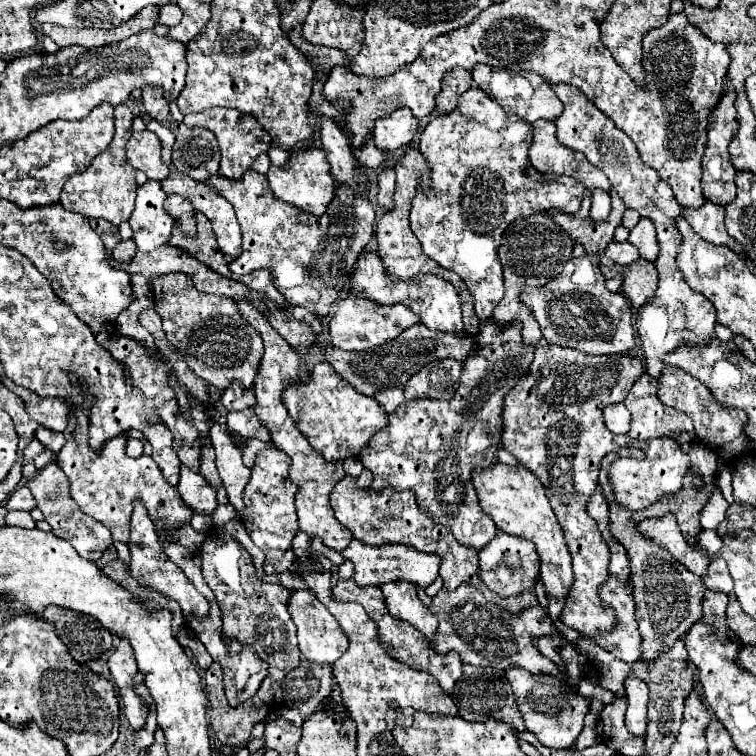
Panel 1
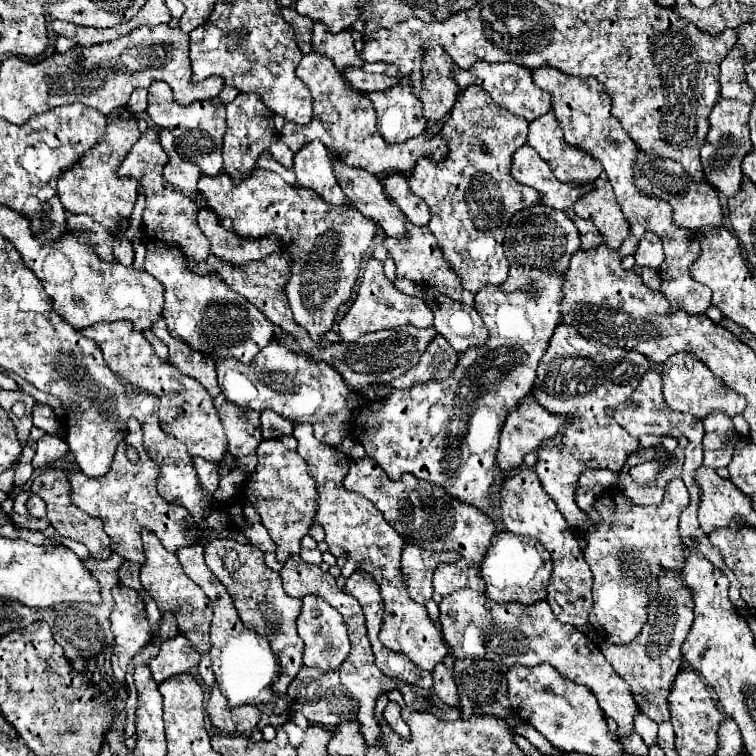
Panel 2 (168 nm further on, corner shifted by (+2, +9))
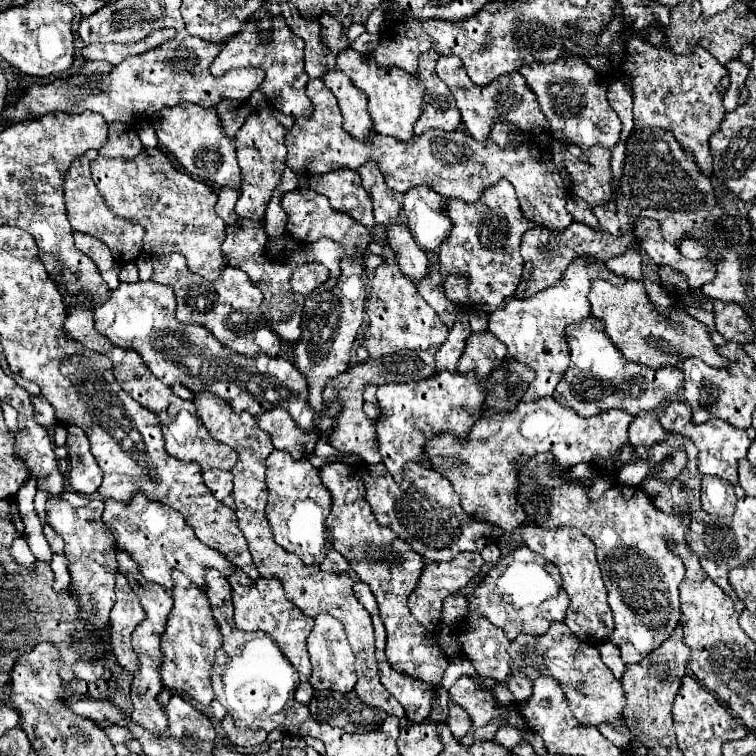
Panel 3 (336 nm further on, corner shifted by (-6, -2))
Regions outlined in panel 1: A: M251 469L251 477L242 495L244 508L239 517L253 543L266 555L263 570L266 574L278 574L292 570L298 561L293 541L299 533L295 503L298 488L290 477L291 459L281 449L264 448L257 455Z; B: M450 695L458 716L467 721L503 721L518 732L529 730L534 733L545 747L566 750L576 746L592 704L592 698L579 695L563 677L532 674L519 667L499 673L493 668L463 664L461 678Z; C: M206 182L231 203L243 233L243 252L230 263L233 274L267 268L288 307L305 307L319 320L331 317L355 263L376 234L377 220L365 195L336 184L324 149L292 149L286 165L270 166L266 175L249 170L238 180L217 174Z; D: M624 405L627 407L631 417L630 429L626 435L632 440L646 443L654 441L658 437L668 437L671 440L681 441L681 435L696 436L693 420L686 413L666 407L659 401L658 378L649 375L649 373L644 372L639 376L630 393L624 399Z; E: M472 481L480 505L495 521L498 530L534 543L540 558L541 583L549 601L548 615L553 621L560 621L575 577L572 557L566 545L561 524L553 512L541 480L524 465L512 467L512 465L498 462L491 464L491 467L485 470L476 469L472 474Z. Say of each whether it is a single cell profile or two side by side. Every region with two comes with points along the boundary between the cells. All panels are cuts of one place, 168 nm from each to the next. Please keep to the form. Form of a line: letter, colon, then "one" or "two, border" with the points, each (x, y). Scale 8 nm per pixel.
A: one
B: two, border (505, 673), (506, 681), (514, 696), (515, 707), (519, 711), (519, 716), (526, 729)
C: two, border (266, 175), (268, 186), (277, 197), (318, 217), (327, 208), (338, 186)
D: one
E: one

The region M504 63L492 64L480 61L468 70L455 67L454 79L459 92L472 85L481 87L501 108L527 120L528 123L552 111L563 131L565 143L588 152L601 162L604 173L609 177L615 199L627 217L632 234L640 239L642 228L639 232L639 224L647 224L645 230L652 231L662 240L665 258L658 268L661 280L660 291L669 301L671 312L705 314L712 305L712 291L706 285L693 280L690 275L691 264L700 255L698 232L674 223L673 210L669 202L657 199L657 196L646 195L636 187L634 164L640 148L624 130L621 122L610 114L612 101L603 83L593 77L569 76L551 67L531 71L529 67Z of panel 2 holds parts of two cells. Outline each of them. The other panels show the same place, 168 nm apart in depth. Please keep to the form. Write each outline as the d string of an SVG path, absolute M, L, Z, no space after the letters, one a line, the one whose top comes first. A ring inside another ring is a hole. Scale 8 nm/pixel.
M480 61L480 63L472 65L472 68L468 70L455 67L454 79L459 92L463 92L464 88L472 85L481 87L501 108L512 112L514 116L527 120L528 123L552 111L552 96L549 92L538 88L533 83L532 71L529 70L529 67L525 68L518 64L509 64L510 62L504 63L492 64Z
M551 67L537 68L537 70L532 71L532 77L533 83L536 84L538 88L549 92L552 96L552 112L563 131L565 143L576 146L584 152L588 152L588 154L597 159L598 162L601 162L604 173L609 177L609 183L613 188L615 199L617 199L617 203L621 206L621 211L623 211L627 217L632 234L640 239L642 228L639 232L639 224L647 224L647 226L644 227L645 230L652 231L662 240L665 258L658 268L661 280L660 291L661 295L669 301L671 312L684 311L689 315L705 314L705 311L712 305L712 291L710 291L710 288L706 287L706 285L693 280L693 277L690 275L691 264L694 260L697 260L697 257L700 255L698 232L689 230L689 228L682 228L682 226L674 223L673 210L669 202L657 199L657 196L646 195L636 187L634 180L634 164L636 164L640 148L635 145L630 134L624 130L621 122L610 114L612 101L603 83L593 77L569 76Z

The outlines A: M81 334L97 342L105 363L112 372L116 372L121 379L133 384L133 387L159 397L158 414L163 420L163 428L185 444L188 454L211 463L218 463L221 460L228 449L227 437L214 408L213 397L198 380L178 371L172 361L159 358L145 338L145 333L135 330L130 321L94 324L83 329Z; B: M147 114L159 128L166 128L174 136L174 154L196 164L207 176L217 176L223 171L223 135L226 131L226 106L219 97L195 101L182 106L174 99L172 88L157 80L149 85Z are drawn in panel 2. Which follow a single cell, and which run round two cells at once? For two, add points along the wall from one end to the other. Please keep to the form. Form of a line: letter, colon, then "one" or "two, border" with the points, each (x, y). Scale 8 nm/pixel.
A: one
B: one

